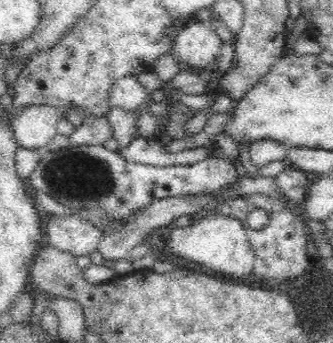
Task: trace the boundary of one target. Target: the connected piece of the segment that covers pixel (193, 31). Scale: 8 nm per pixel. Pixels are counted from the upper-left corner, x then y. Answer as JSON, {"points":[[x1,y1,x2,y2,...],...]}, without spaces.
{"points":[[210,20,189,21,179,27,170,54,179,63,187,64,192,71,198,68,204,70,215,63,222,44]]}

